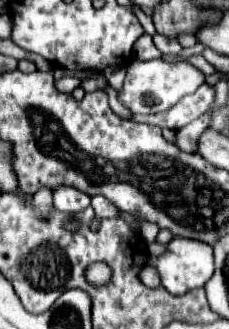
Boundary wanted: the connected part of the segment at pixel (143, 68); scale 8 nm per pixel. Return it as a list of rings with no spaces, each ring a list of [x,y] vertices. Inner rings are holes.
[[[162,58],[148,60],[148,62],[134,60],[126,70],[126,82],[120,92],[120,100],[132,112],[156,114],[156,112],[164,112],[164,110],[172,108],[180,98],[184,98],[186,94],[192,94],[202,84],[204,84],[204,74],[196,66],[192,66],[190,62],[172,64]]]

